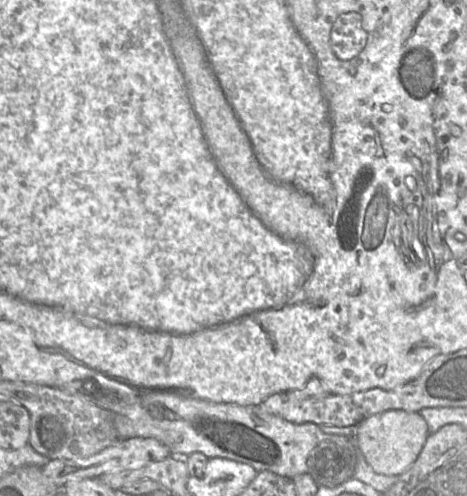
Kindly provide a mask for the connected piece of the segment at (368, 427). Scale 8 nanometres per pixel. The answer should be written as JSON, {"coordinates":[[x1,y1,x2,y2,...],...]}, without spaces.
{"coordinates":[[388,410,358,424,358,446,376,473,400,476,417,459,429,434,427,423,418,412]]}

